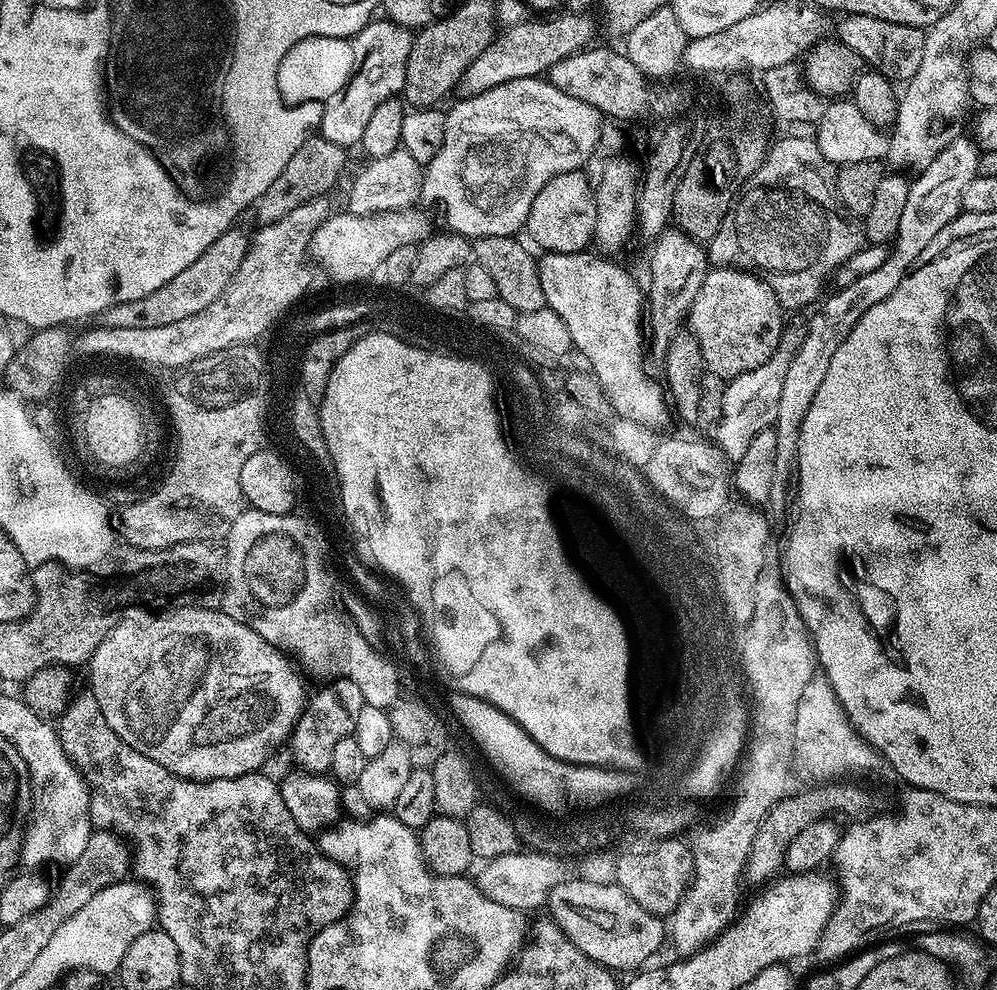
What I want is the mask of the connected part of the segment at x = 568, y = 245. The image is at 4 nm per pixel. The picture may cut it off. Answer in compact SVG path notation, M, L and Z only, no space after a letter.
M577 170L558 174L538 190L538 198L534 198L534 206L530 206L526 233L544 252L582 252L596 236L596 194L593 181L584 177L583 171Z

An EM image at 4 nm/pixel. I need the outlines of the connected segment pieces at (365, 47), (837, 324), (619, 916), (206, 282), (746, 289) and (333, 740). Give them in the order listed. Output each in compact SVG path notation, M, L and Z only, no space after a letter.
M387 18L369 22L362 31L351 37L354 50L352 74L341 92L323 102L319 135L345 150L351 149L351 144L352 147L359 145L375 108L403 93L412 38L413 33L409 29Z
M961 134L956 137L946 150L934 158L934 162L921 167L917 180L910 183L910 194L906 197L906 207L902 209L902 218L898 222L898 234L891 241L888 248L888 257L878 270L865 274L856 282L851 282L845 288L836 288L833 296L823 297L824 305L806 320L804 337L802 342L792 353L792 360L788 363L786 378L782 378L782 395L778 401L778 418L775 422L776 437L778 438L778 450L774 462L774 482L772 483L771 499L780 500L784 496L784 487L789 487L794 476L796 463L796 443L800 433L800 423L806 416L806 410L810 408L810 402L814 400L814 394L818 394L818 386L822 386L822 378L826 378L826 370L830 367L830 358L846 342L850 330L858 326L858 318L870 310L870 306L878 306L894 290L898 290L898 282L906 278L914 265L919 261L922 250L934 242L934 238L944 227L961 215L962 196L966 194L966 188L978 175L978 158L981 149L975 139Z
M615 883L599 884L597 888L594 888L594 892L600 892L600 896L616 898L616 902L618 902L618 906L614 906L616 924L612 924L612 928L608 928L608 926L600 928L594 922L588 922L586 918L578 916L572 910L566 910L566 908L550 908L550 910L558 910L557 916L554 917L556 924L568 935L570 942L574 942L574 946L578 946L578 950L582 950L582 954L586 954L594 962L613 970L619 970L619 968L640 970L649 963L647 960L663 944L666 944L666 924L661 917L638 906L638 902L635 901L633 893L628 888L620 887L619 883Z
M240 226L227 228L225 232L209 246L206 254L190 262L186 270L181 270L166 286L158 286L154 294L146 294L146 298L134 298L134 302L118 302L104 309L102 320L109 328L122 330L151 330L153 326L170 326L174 322L182 322L182 318L190 318L198 314L198 310L206 310L214 298L218 298L230 286L234 274L248 254L249 233L243 232Z
M713 267L694 298L686 317L687 327L702 350L707 371L730 381L746 370L758 370L780 347L786 327L785 313L774 290L751 272Z
M339 678L333 684L311 693L302 713L290 733L292 756L299 767L313 774L324 774L334 762L334 749L341 738L353 735L358 726L358 713L364 705L364 695L358 682L347 678Z

